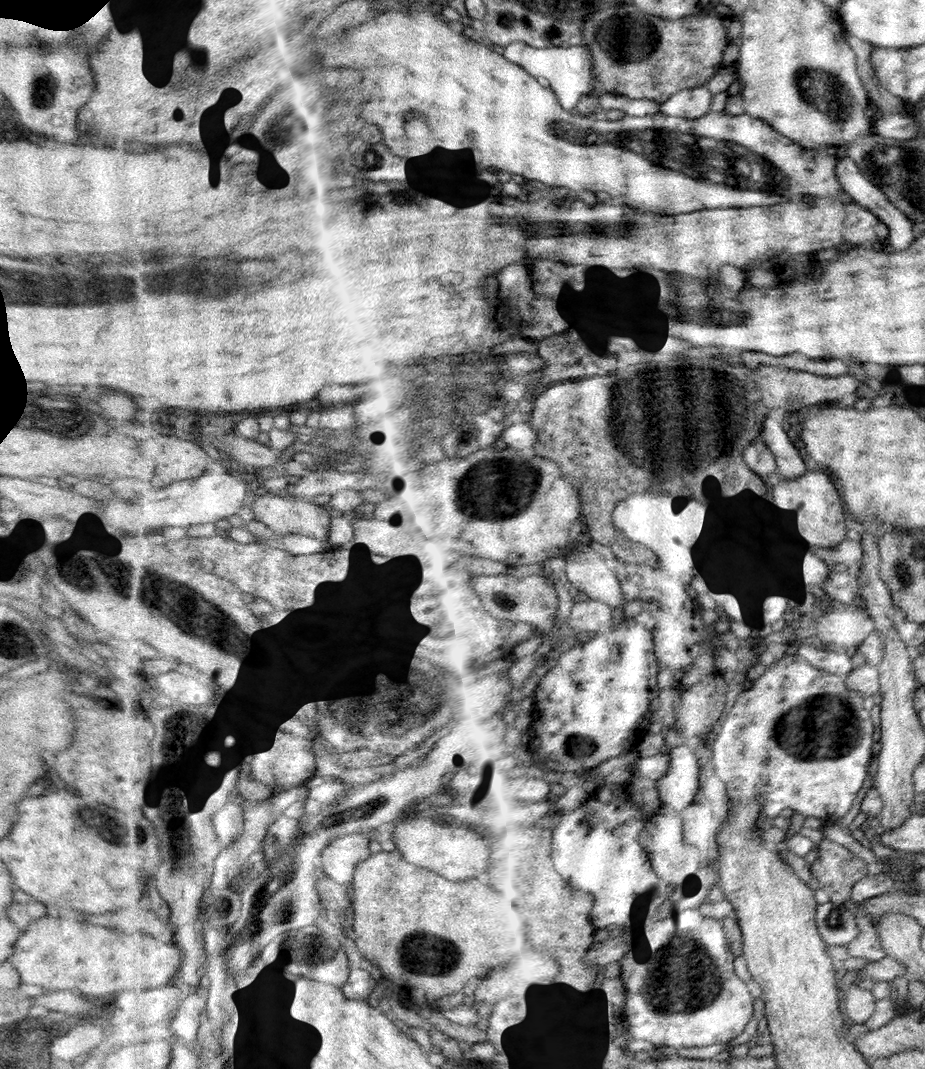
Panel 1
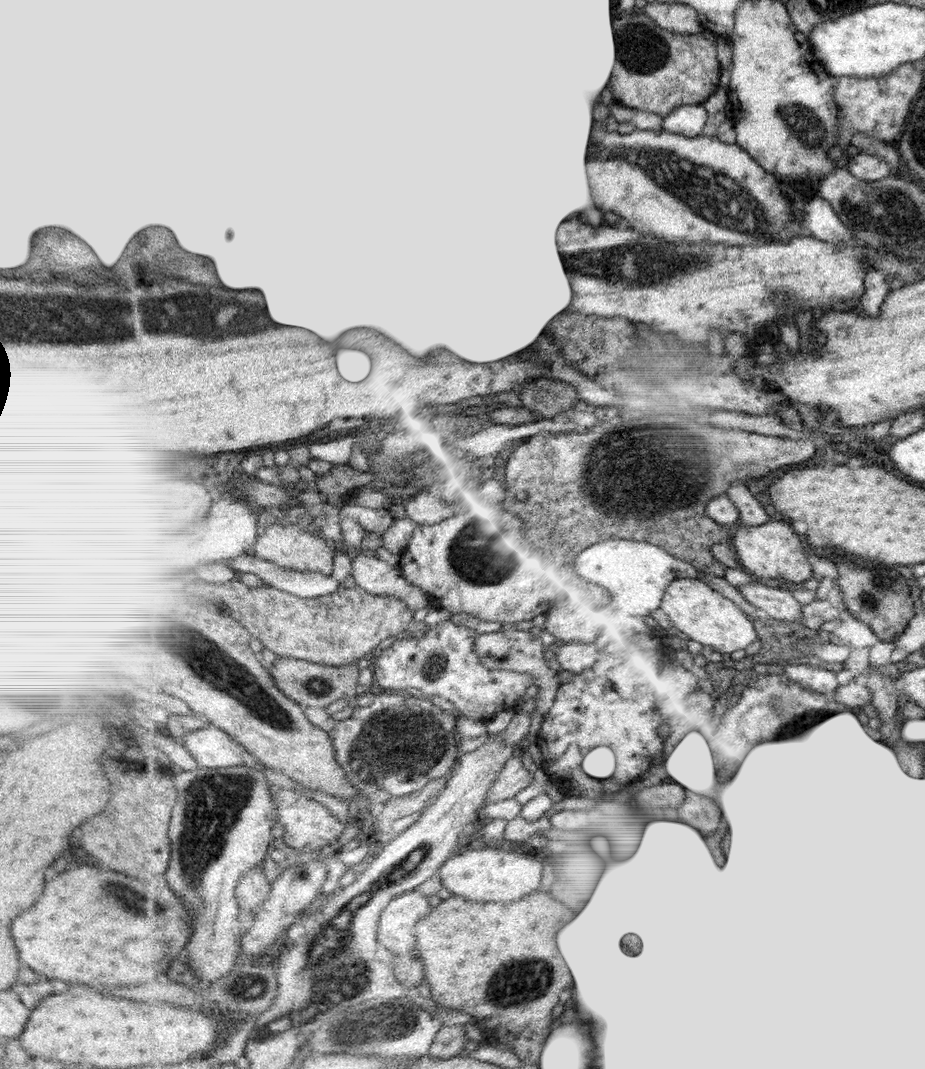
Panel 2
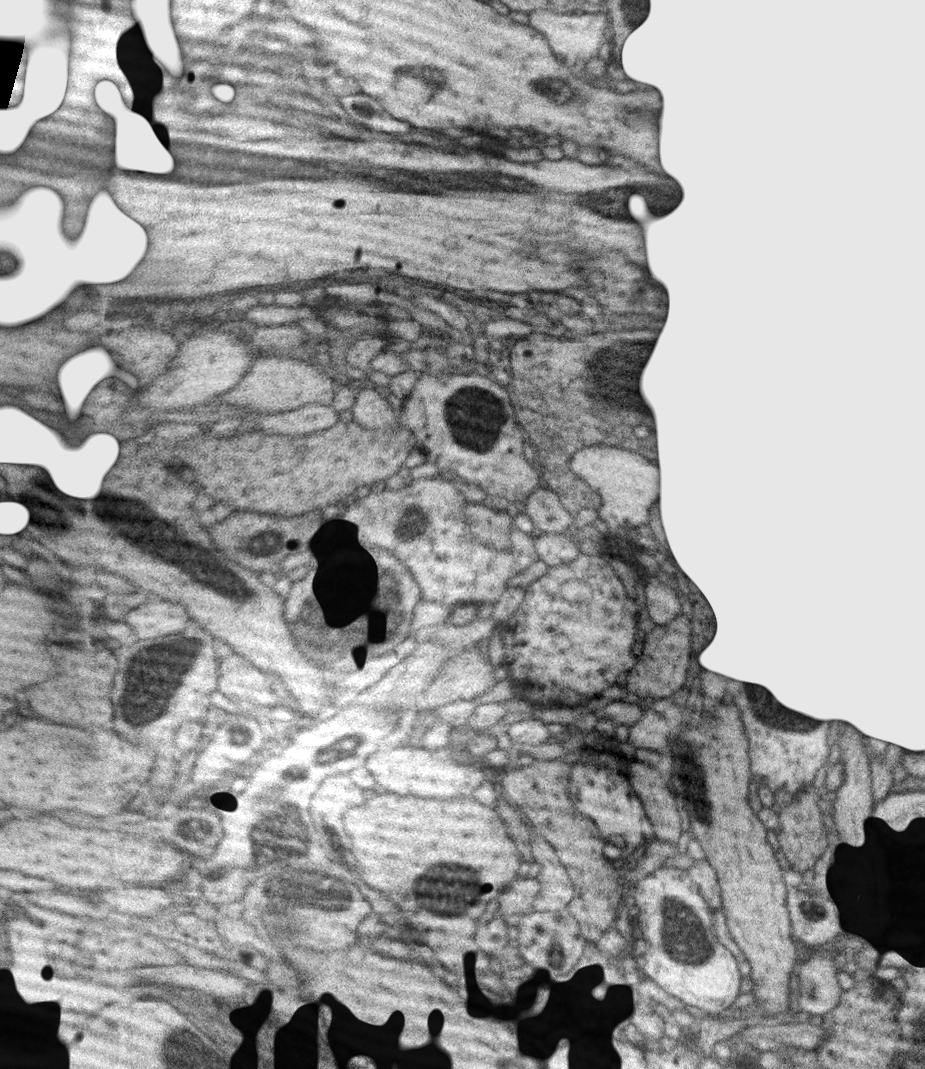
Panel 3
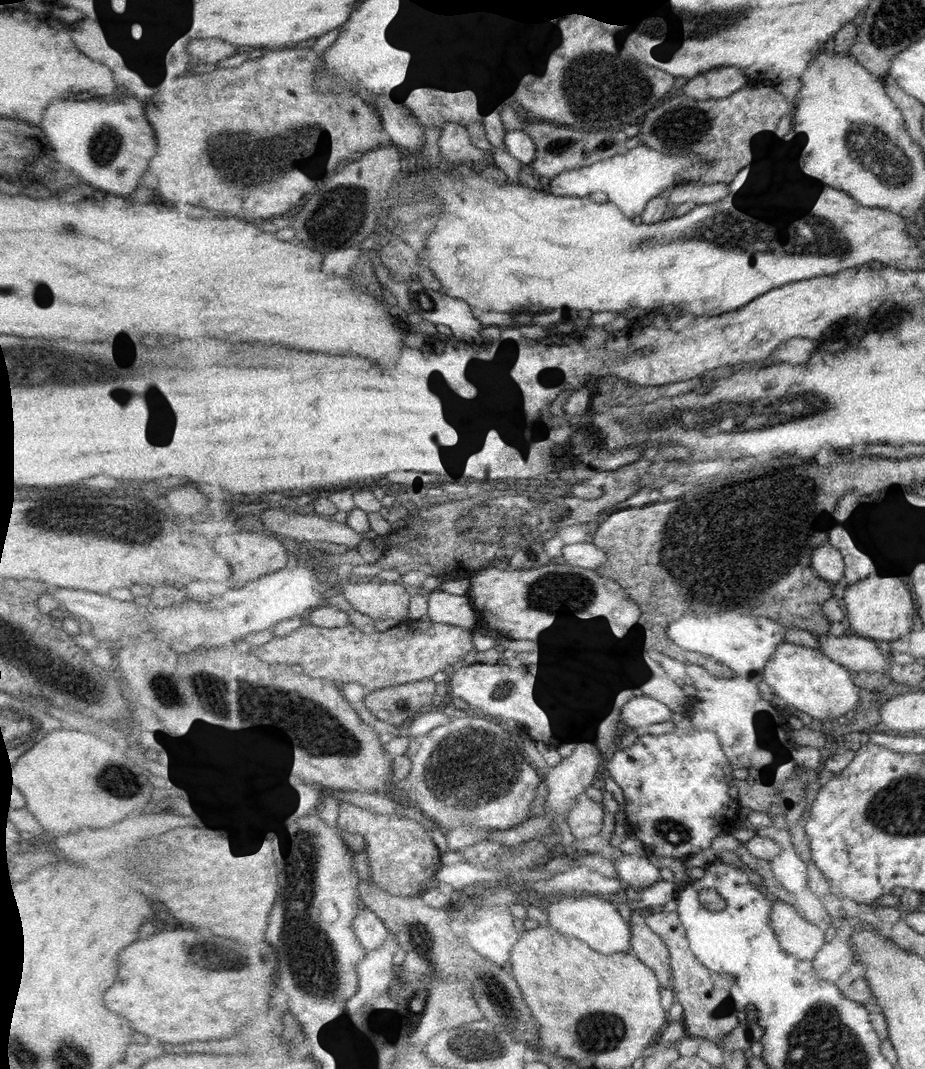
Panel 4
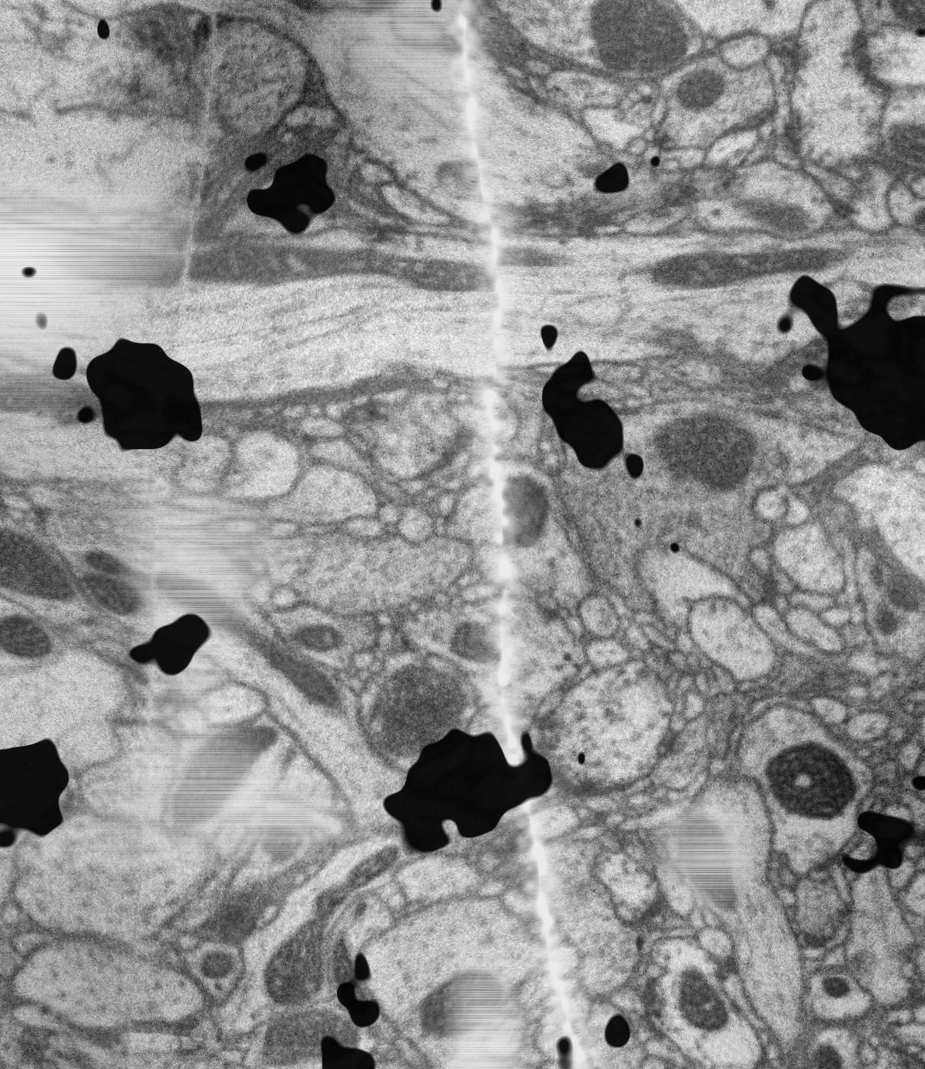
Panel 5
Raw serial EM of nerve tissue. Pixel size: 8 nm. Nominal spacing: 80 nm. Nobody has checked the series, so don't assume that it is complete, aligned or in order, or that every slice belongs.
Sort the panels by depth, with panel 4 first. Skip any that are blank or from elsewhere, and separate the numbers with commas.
4, 1, 2, 3, 5

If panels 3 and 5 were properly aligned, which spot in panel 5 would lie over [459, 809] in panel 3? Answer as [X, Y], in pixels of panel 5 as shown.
[484, 913]

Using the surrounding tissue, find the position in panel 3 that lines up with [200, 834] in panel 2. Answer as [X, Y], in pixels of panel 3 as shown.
[141, 697]

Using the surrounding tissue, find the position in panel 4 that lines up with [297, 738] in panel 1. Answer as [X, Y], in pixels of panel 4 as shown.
[409, 823]

